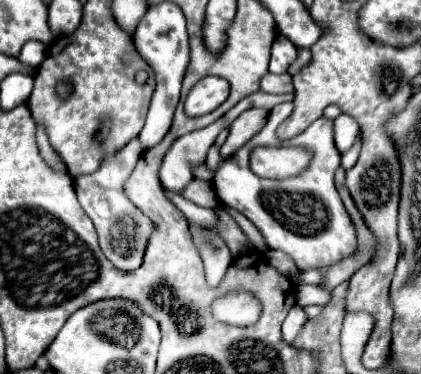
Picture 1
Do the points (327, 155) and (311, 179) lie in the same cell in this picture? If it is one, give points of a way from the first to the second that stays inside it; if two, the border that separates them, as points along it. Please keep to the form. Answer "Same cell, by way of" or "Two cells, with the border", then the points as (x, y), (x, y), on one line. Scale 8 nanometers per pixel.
Same cell, by way of (314, 165)

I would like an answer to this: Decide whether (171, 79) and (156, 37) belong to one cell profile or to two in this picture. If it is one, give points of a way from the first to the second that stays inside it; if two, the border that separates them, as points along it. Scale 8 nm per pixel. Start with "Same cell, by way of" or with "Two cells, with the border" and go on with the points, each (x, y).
Same cell, by way of (164, 58)

